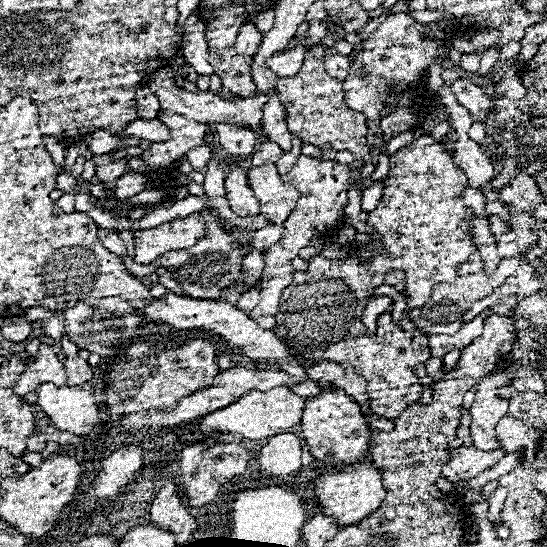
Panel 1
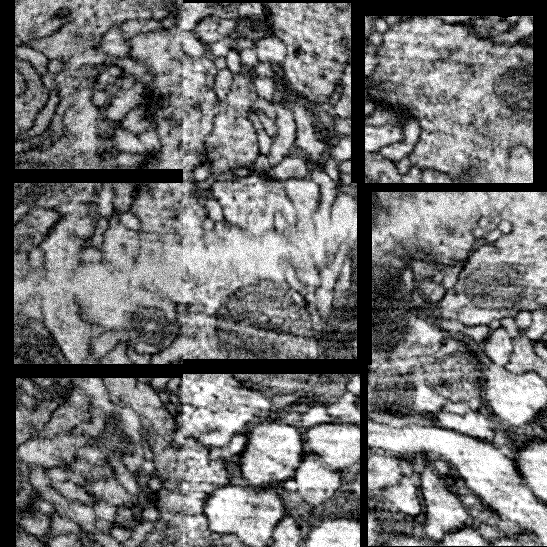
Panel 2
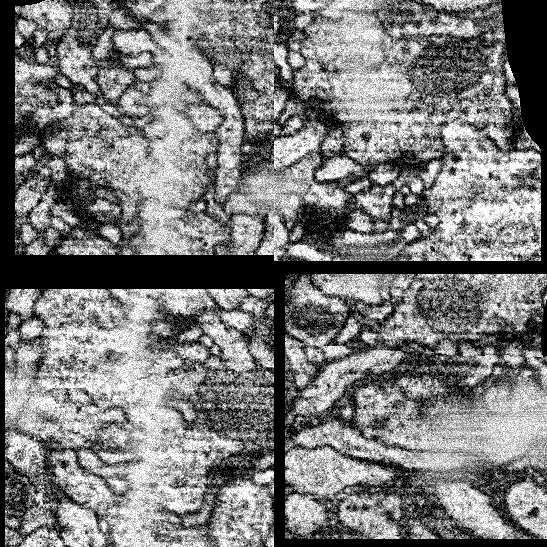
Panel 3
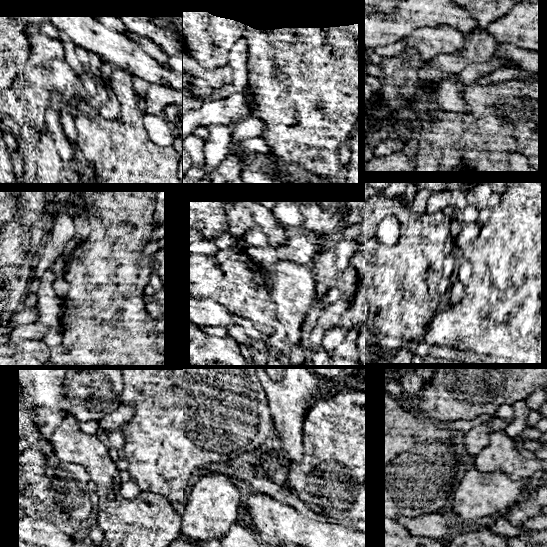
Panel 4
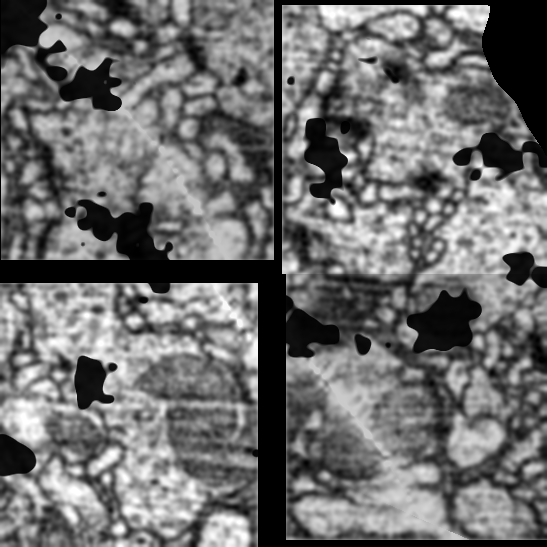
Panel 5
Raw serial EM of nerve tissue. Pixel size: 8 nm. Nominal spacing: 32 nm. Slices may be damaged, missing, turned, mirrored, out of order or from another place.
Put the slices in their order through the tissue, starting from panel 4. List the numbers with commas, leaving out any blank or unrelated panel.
4, 5, 2, 3, 1

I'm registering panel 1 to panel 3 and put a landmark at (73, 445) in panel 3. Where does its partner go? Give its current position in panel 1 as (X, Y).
(485, 312)

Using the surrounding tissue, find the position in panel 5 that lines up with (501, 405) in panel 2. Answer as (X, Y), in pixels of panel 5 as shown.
(455, 452)

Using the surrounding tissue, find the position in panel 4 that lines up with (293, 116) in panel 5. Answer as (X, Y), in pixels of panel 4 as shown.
(345, 149)

